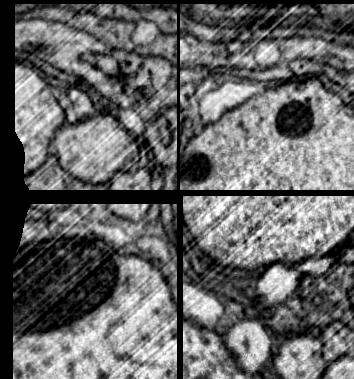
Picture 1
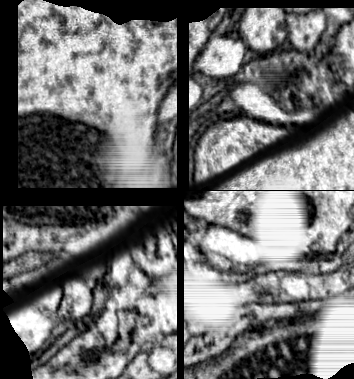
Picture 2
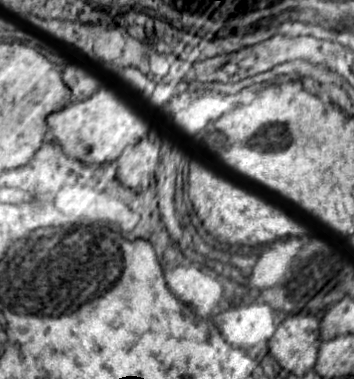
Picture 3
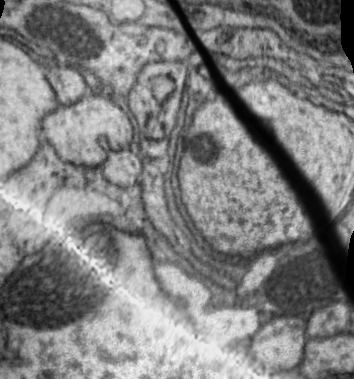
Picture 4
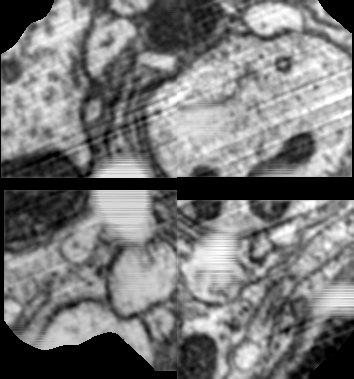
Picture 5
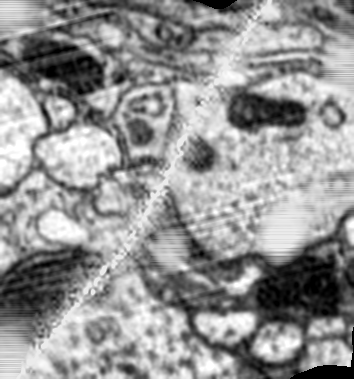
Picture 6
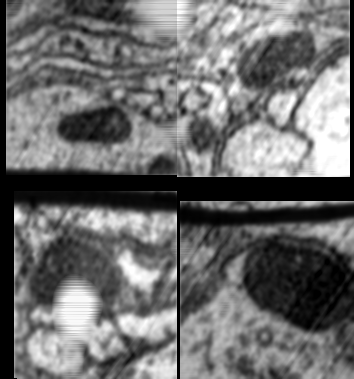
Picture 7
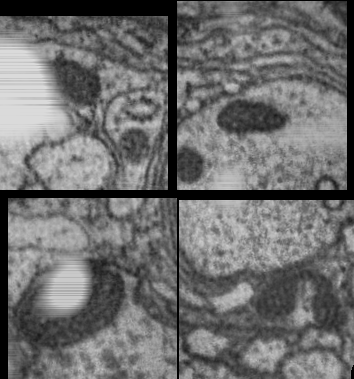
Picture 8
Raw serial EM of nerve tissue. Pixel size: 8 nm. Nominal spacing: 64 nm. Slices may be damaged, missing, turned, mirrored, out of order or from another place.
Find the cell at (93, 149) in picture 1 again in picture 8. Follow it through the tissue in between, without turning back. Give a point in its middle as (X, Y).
(77, 168)

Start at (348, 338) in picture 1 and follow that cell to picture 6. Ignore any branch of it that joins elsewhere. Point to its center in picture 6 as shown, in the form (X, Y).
(321, 325)

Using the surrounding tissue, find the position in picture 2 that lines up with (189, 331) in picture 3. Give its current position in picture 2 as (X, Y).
(165, 65)

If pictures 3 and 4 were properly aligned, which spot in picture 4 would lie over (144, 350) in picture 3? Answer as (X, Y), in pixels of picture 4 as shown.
(148, 353)

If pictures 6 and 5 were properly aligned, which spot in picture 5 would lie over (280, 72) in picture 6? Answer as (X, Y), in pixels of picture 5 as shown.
(322, 208)

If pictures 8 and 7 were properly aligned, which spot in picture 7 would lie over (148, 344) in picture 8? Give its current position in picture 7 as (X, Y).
(221, 328)

